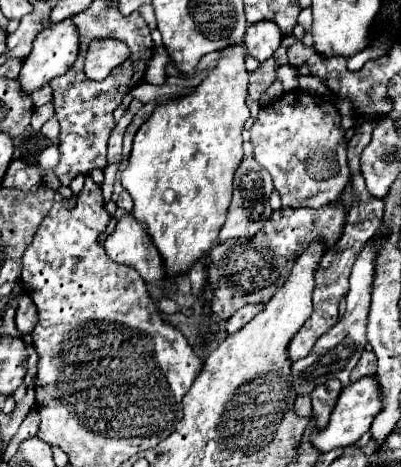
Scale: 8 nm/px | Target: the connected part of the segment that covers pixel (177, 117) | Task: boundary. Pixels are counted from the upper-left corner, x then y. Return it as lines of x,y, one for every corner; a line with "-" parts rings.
244,45
226,47
218,59
218,65
194,93
158,105
134,137
128,167
122,173
122,187
134,199
134,217
148,225
148,233
166,265
166,277
176,279
186,275
190,267
216,243
218,233
226,221
228,205
232,199
234,171
244,155
242,129
250,119
250,111
246,107
248,71
244,67
244,57

